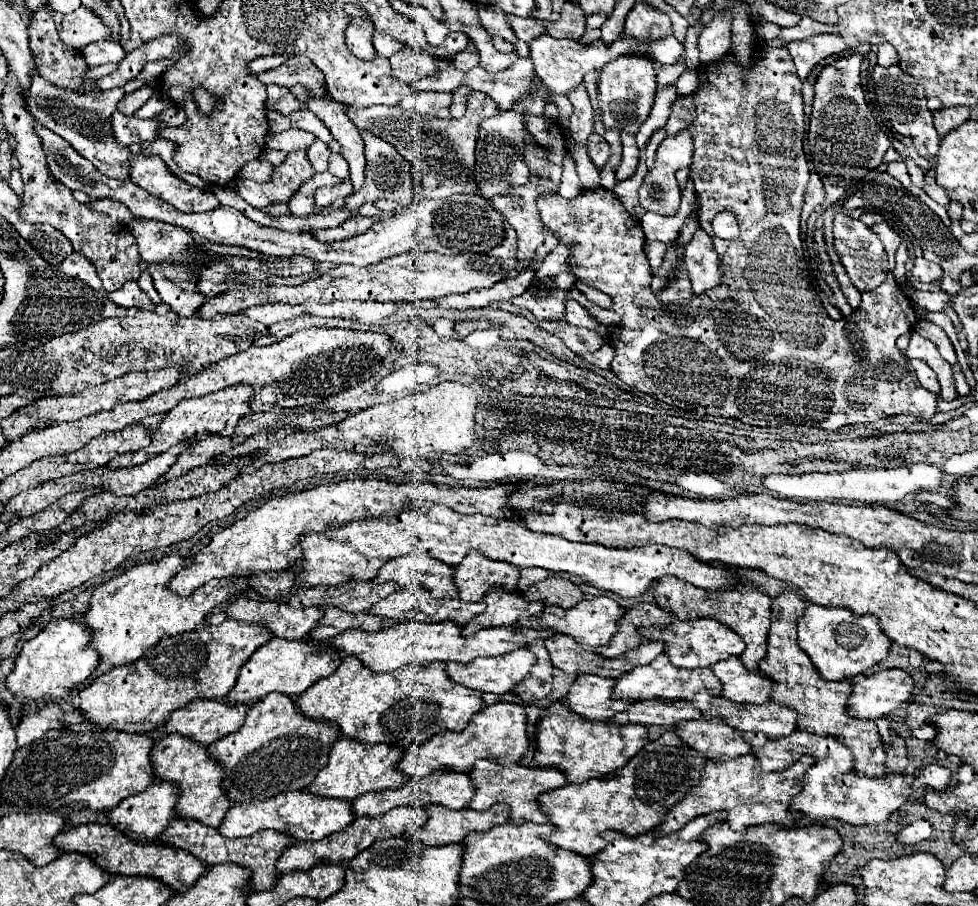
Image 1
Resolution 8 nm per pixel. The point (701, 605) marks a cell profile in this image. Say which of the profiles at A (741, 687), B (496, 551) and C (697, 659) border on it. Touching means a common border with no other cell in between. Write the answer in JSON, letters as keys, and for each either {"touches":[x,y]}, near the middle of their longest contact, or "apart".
{"A":{"touches":[745,664]},"B":{"touches":[692,583]},"C":{"touches":[722,623]}}

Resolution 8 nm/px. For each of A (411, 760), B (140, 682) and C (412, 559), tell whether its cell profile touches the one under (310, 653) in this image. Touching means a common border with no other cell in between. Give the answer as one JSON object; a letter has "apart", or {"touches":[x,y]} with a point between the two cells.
{"A":"apart","B":{"touches":[244,663]},"C":"apart"}

